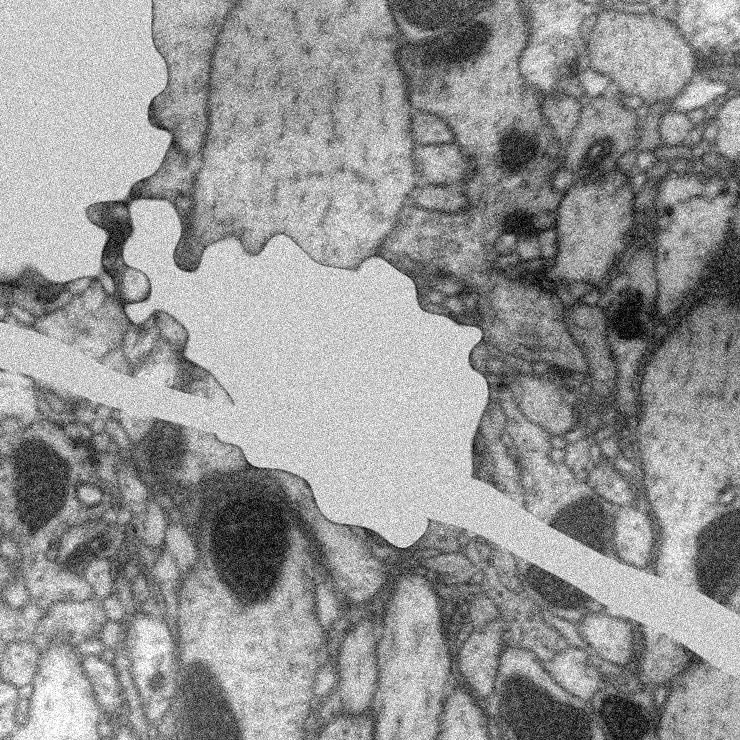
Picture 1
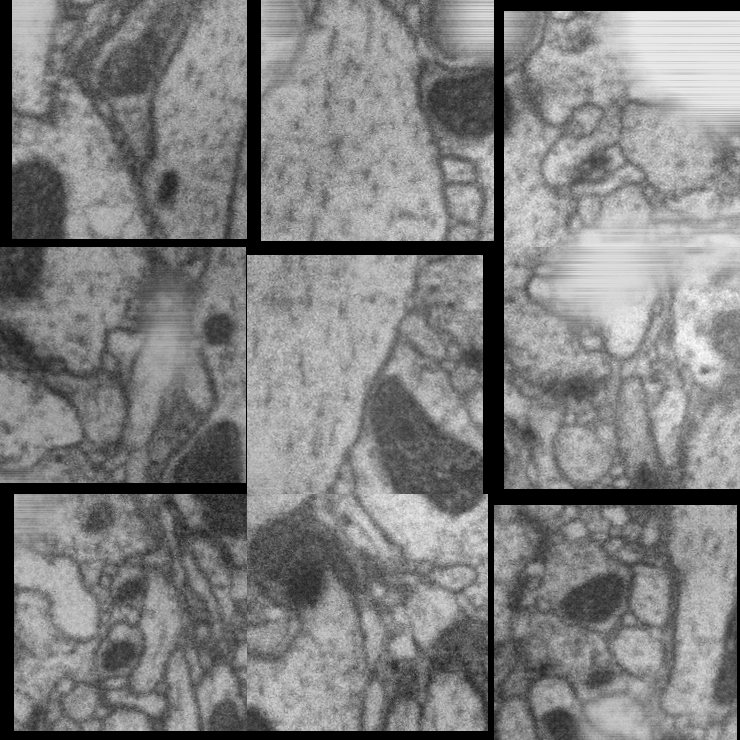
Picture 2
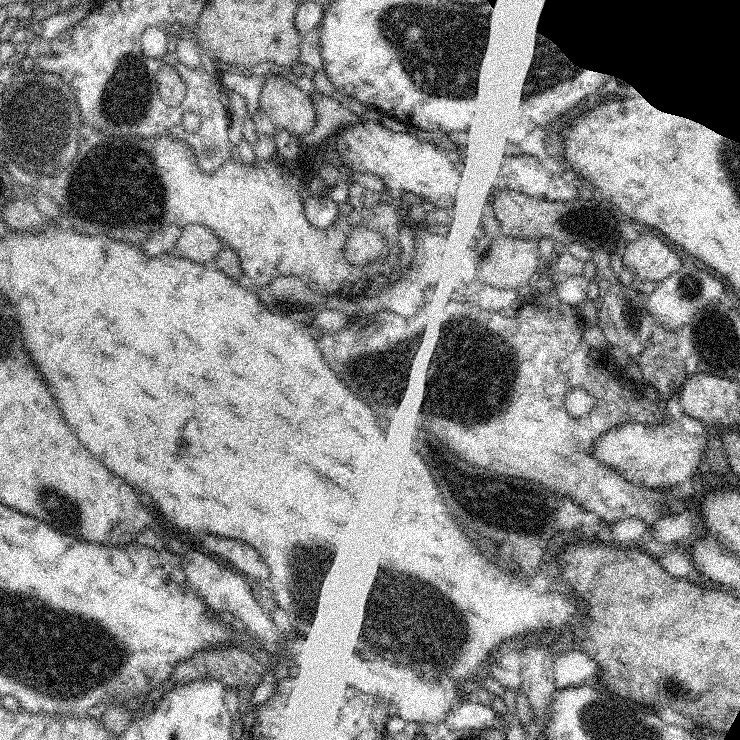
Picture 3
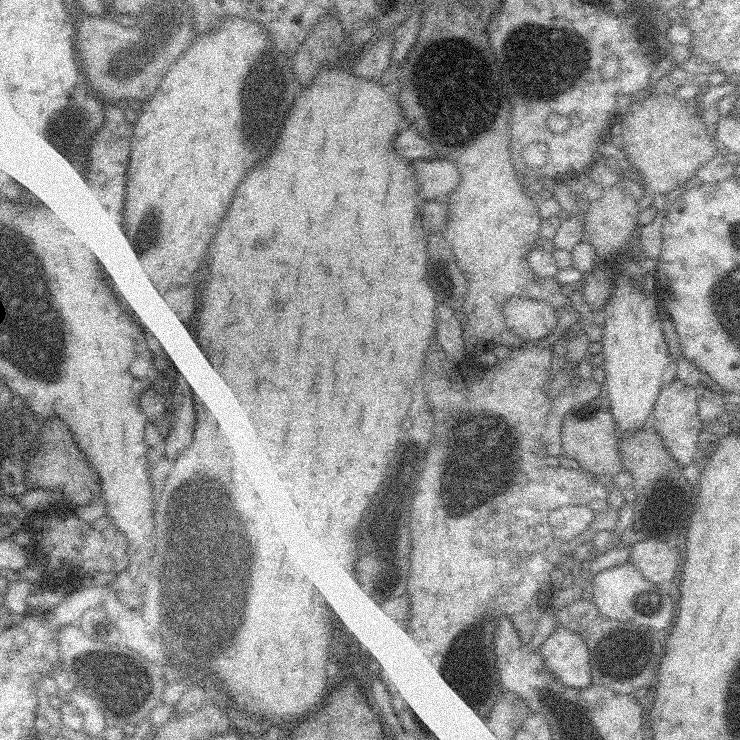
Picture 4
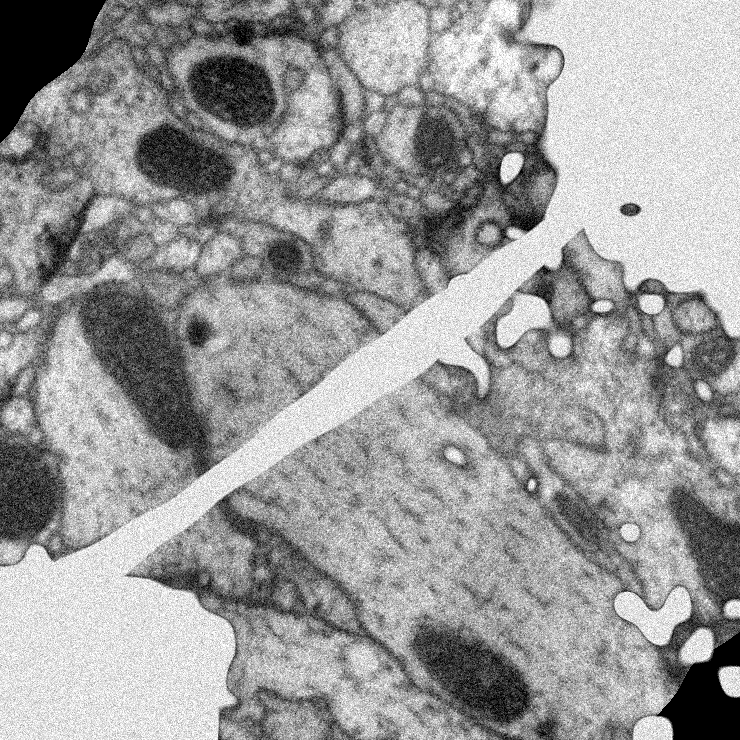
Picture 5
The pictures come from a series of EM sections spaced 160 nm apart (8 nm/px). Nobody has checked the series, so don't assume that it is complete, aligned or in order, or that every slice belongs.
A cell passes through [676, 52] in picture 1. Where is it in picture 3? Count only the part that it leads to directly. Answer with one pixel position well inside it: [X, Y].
[242, 35]

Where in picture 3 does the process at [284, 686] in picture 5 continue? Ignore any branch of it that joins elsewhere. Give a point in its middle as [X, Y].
[61, 624]

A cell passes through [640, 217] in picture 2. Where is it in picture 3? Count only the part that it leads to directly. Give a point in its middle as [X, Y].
[289, 107]

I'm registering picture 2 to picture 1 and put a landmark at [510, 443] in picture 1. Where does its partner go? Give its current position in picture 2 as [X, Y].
[538, 511]

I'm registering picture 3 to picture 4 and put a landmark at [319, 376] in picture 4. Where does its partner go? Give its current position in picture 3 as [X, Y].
[284, 457]

